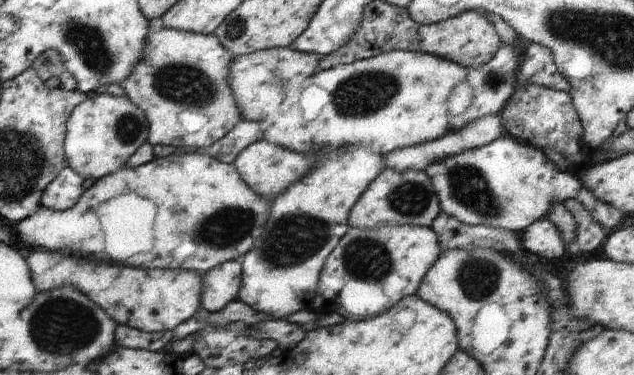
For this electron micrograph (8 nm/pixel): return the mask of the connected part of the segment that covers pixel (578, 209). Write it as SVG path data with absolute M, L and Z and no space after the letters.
M567 199L563 204L576 221L575 242L578 243L580 251L592 253L600 249L612 231L602 227L578 200Z

